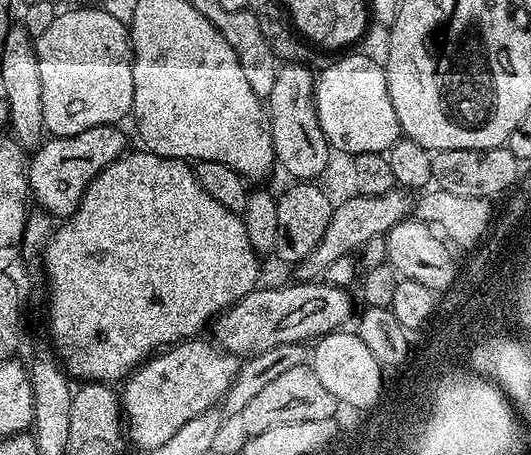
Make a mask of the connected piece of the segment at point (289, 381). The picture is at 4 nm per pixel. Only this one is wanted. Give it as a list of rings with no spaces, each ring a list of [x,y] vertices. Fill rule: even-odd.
[[[301,363],[273,379],[256,398],[244,406],[240,415],[240,428],[250,436],[259,436],[264,430],[280,424],[312,422],[313,419],[328,419],[335,415],[336,401],[332,394],[316,378],[313,367]]]

